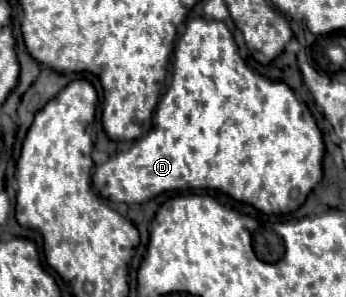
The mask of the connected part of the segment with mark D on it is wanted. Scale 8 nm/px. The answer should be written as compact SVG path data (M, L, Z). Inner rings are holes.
M196 17L192 21L186 23L186 31L180 35L178 43L176 43L176 51L174 51L174 79L170 89L166 91L166 95L160 99L154 121L152 121L152 129L142 137L136 139L132 143L132 147L128 151L122 151L114 157L110 157L106 163L98 165L94 171L94 187L98 189L98 193L102 197L110 197L116 203L142 203L148 201L152 197L156 197L158 193L164 191L182 191L182 189L218 189L224 191L226 195L230 195L236 201L242 203L250 203L254 205L258 211L262 213L272 213L272 215L284 215L290 211L296 211L308 197L308 193L320 183L322 179L322 159L324 159L324 139L322 139L322 131L316 125L316 119L312 115L312 111L308 109L308 105L300 103L294 95L294 91L280 81L270 81L266 77L262 77L260 73L256 73L238 53L238 45L234 41L232 31L226 27L224 21L214 21L214 19L204 19L204 17Z

